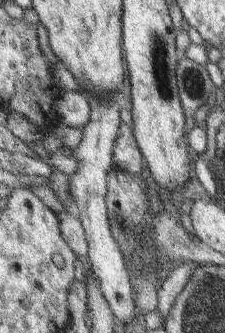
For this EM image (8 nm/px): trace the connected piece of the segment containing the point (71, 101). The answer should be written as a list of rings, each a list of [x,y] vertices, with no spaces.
[[[80,92],[58,93],[53,105],[57,120],[69,127],[80,128],[90,119],[90,104]]]

